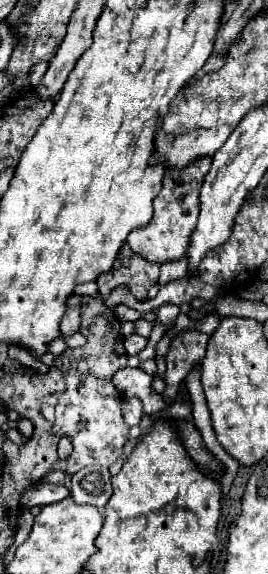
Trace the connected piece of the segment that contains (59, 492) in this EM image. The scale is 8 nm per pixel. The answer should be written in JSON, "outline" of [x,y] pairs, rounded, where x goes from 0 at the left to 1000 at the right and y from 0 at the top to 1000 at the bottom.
{"outline":[[[131,843],[101,850],[78,864],[78,882],[86,885],[123,885],[123,882],[168,882],[183,875],[213,875],[257,864],[257,854],[243,847],[205,847],[205,843]]]}

